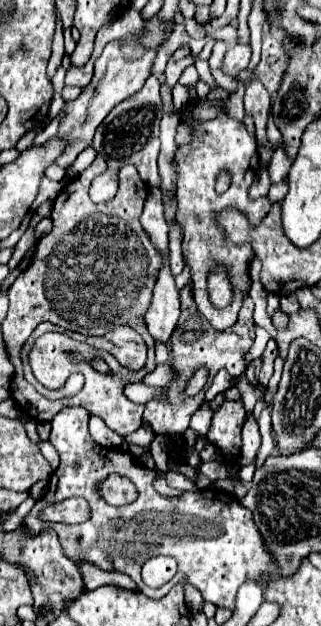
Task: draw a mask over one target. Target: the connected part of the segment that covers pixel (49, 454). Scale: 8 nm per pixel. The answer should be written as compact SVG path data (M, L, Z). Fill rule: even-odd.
M50 442L48 444L38 444L38 448L44 454L44 458L50 462L50 466L56 470L58 468L58 452L56 452L56 448Z

